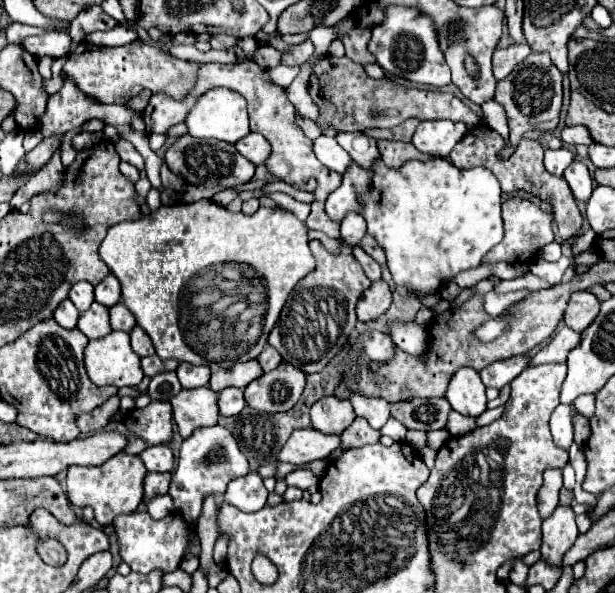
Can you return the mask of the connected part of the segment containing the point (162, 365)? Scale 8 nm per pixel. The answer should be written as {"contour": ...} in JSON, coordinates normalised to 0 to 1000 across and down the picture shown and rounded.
{"contour":[[[257,600],[231,604],[231,624],[241,637],[247,637],[254,631],[263,631],[263,627],[273,627],[273,624],[286,624],[286,621],[289,621],[286,607],[260,607]]]}

